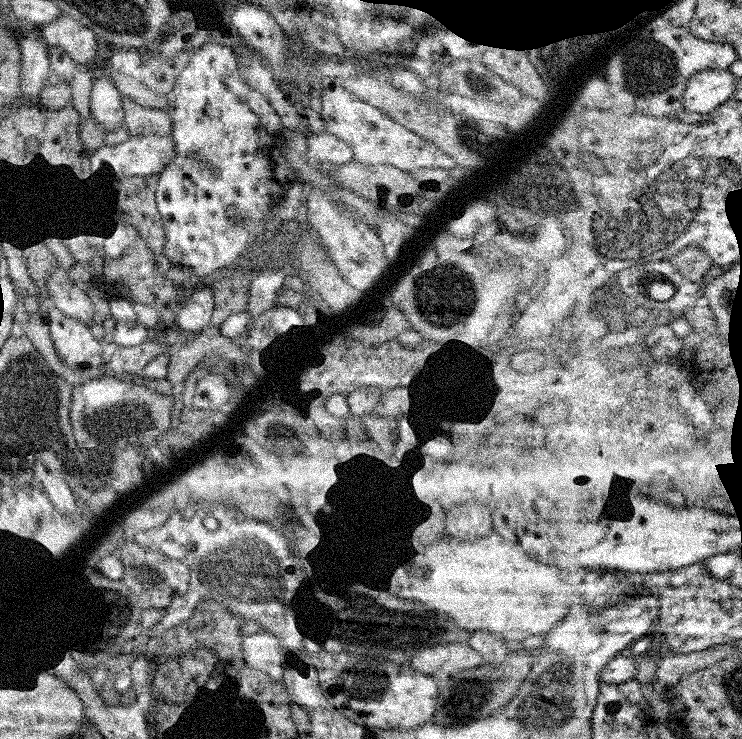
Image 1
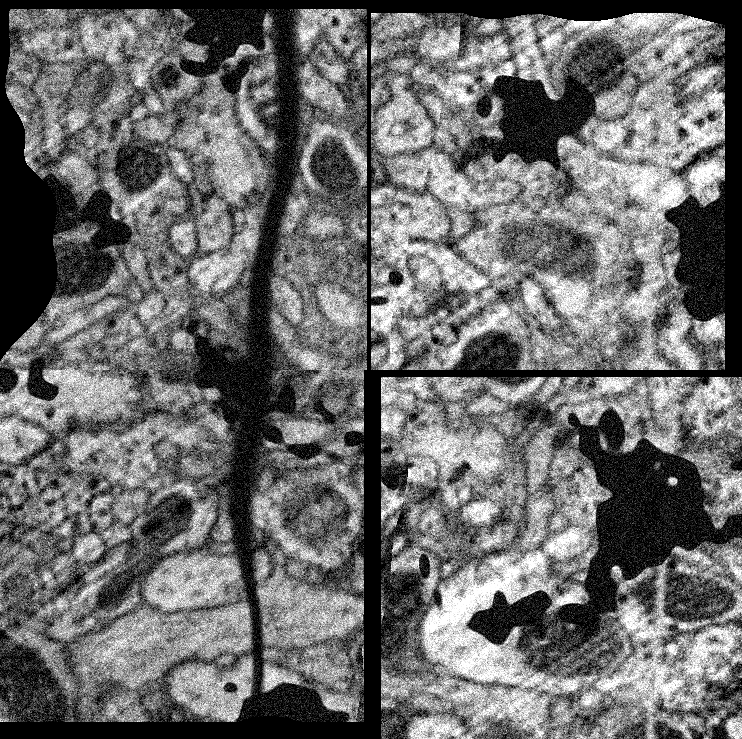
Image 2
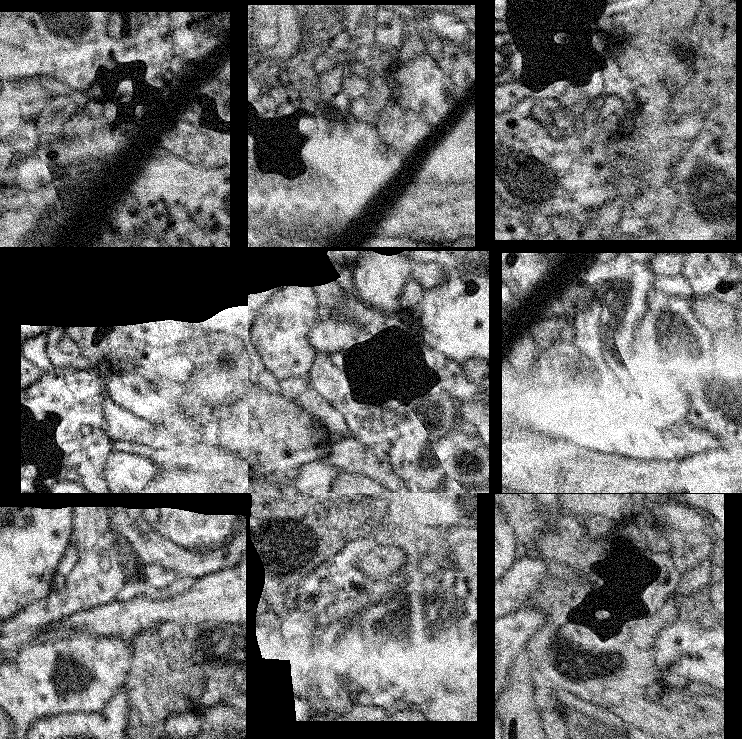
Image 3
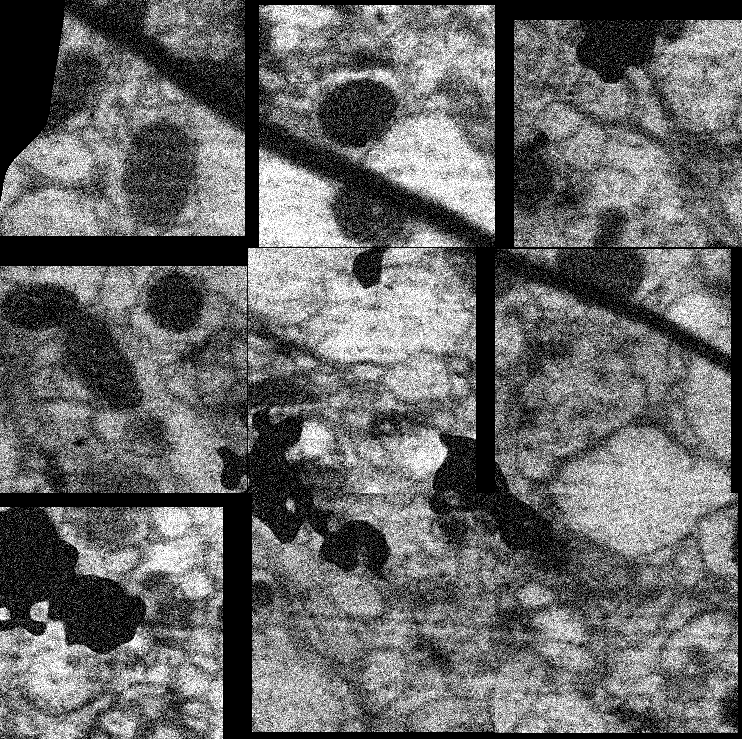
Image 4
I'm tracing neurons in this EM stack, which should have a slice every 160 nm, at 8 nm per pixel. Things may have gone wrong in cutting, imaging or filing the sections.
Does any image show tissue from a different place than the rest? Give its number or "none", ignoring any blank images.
4

